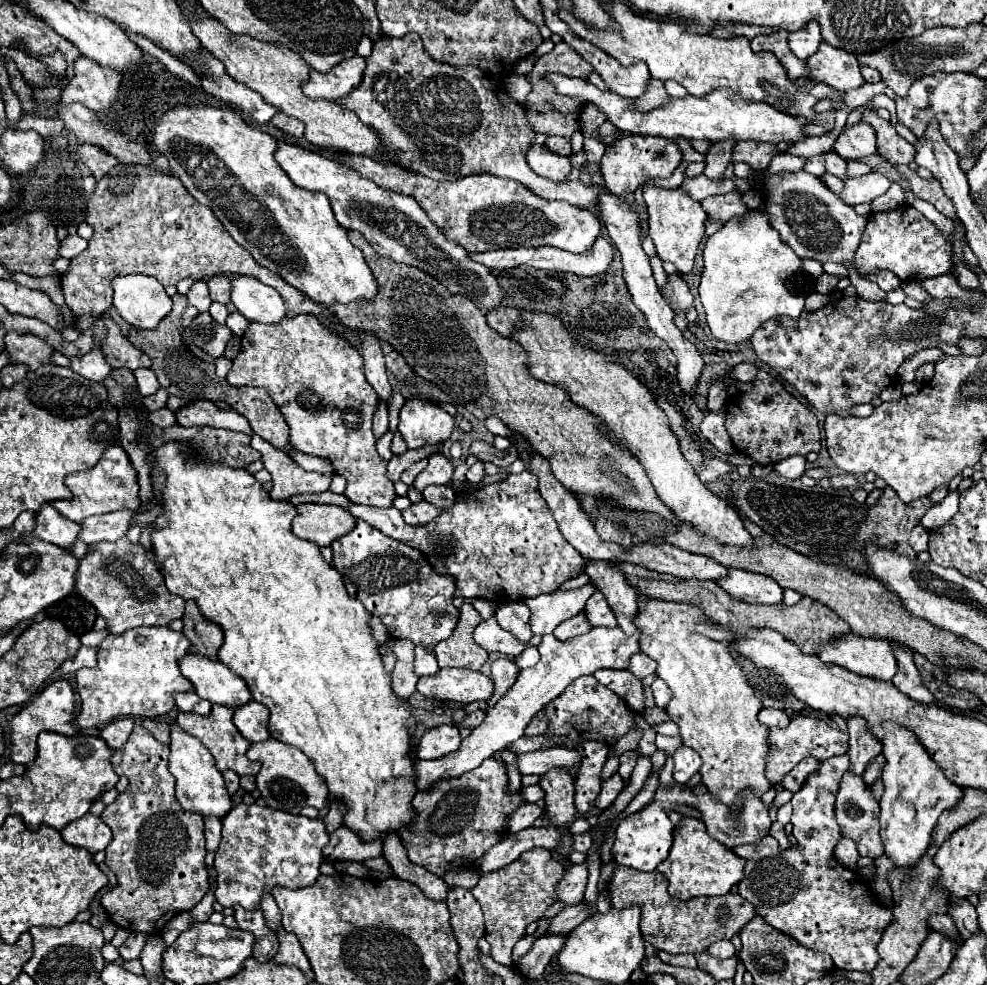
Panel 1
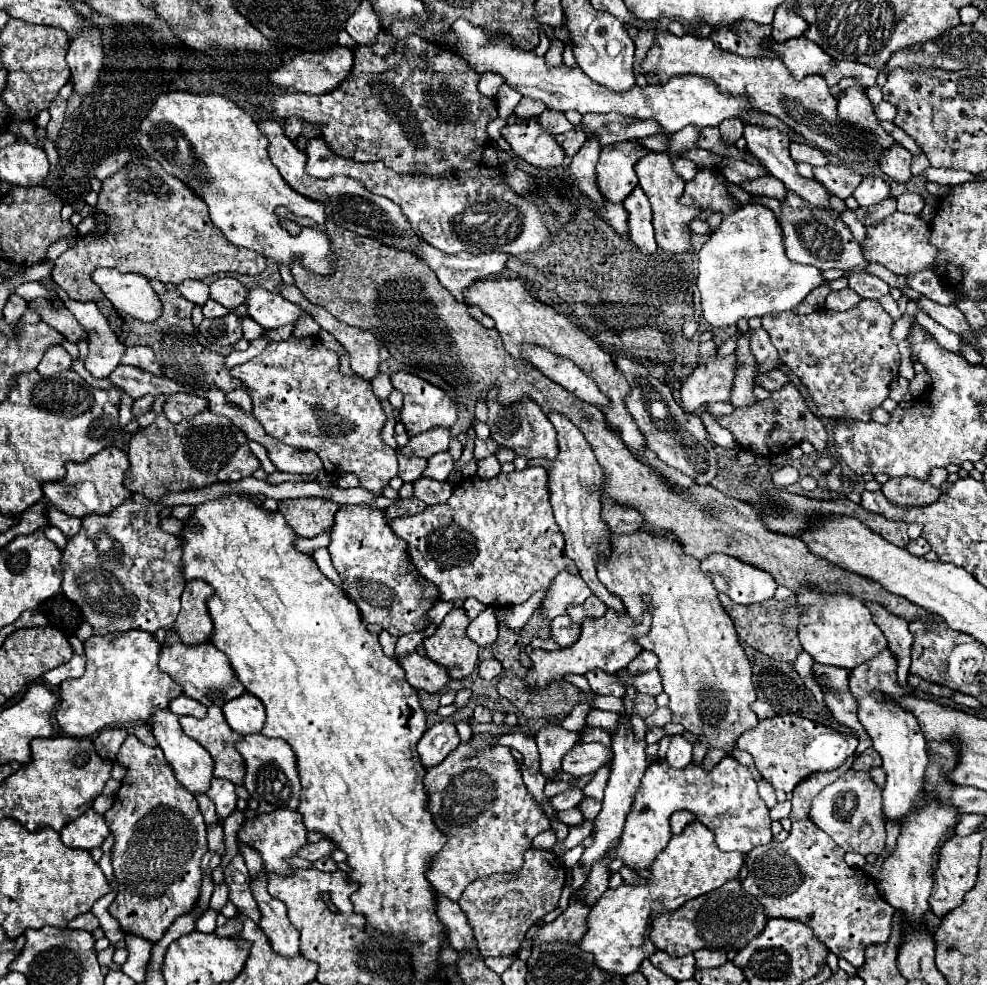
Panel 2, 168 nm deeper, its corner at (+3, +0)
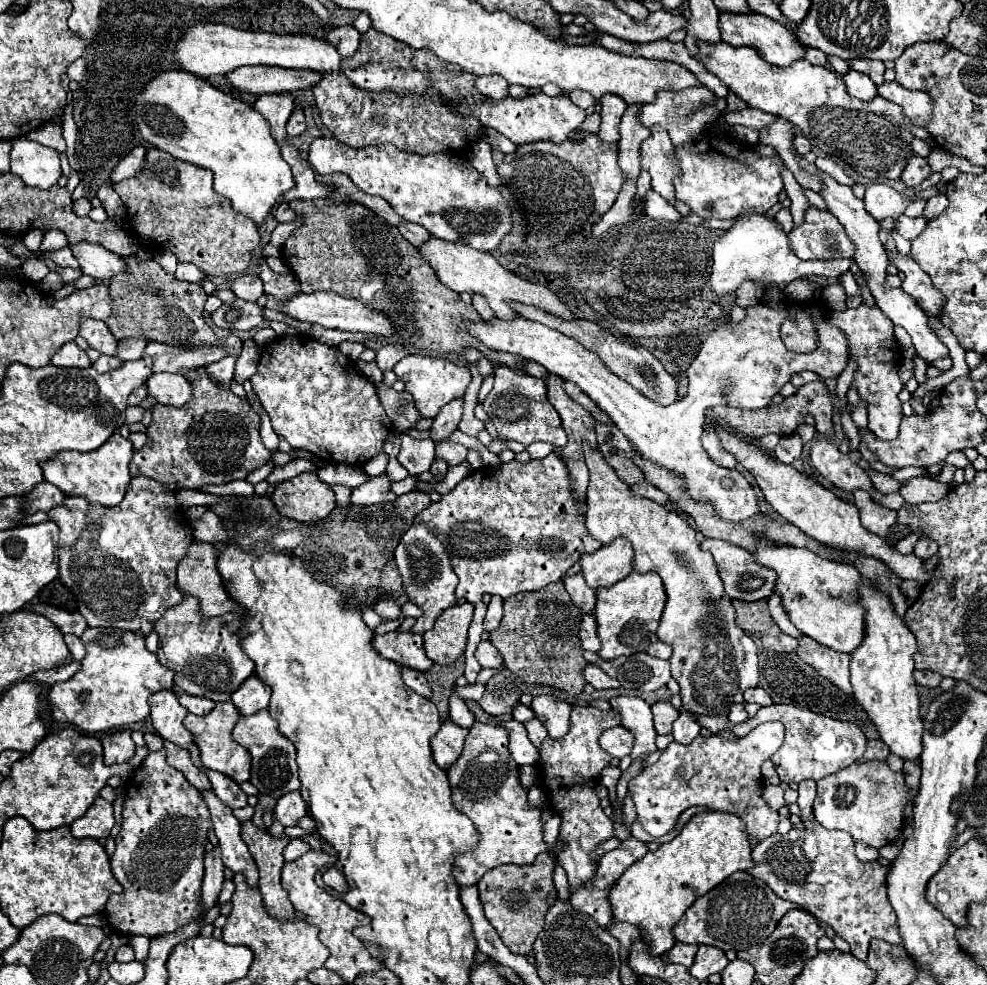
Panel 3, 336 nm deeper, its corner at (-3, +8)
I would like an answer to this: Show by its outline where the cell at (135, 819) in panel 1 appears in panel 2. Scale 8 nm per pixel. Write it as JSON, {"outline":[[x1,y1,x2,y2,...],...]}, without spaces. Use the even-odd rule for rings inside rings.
{"outline":[[129,735,119,751,117,763,127,767,121,789,113,807,105,813,109,829,115,833,115,845,111,849,111,863,117,881,117,897,109,905,111,917,117,919,123,933,143,937,157,943,167,927,183,913,191,911,201,891,201,857,207,851,207,827,195,797,175,779,171,765,163,757,159,747,143,745,135,735]]}

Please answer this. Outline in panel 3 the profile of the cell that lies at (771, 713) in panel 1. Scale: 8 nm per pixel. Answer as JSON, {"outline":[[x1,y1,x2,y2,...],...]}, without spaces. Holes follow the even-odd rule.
{"outline":[[761,687,747,689,747,691,743,693,743,697,745,697,747,703,759,703,759,705,771,705,771,703,773,703,771,697,769,697,769,695,765,693,765,689,761,689]]}

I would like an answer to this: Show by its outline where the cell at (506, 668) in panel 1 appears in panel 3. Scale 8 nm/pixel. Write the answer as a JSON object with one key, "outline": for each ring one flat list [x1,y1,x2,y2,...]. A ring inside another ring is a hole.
{"outline":[[481,641,477,651,475,651,475,657,479,661,481,667,489,667,489,669,499,669,503,665,503,659,501,659,501,653,491,645,491,641]]}

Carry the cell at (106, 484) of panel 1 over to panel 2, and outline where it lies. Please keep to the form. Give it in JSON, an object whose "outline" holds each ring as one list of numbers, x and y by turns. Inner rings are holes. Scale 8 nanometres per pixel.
{"outline":[[105,447,103,451,95,453,91,459,83,463,67,463,67,475,61,481,43,483,43,493,53,505,57,505,67,515,73,517,85,517,91,513,107,515,113,511,113,507,131,497,131,491,127,491,123,485,123,475,127,469,129,469,127,455,117,447]]}

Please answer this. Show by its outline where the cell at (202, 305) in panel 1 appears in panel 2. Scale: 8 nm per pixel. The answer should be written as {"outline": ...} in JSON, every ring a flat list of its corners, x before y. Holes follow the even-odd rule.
{"outline":[[191,279,181,281,177,285,177,291,195,305,203,305,209,299,209,285,205,285,203,281,191,281]]}

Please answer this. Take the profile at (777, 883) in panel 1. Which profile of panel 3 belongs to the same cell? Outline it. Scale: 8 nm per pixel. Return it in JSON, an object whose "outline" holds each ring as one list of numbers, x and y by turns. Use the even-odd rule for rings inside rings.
{"outline":[[815,781,799,783,797,805,801,809,803,829,793,829,787,835,771,835,769,839,753,847,753,867,751,875,765,881,775,895,785,901,791,901,819,921,833,927,835,935,845,939,851,947,851,953,865,961,871,939,883,939,891,945,901,945,897,933,897,917,887,901,885,877,889,867,879,865,877,861,863,863,853,853,853,839,845,831,831,831,821,827,813,819,813,801,817,793]]}

